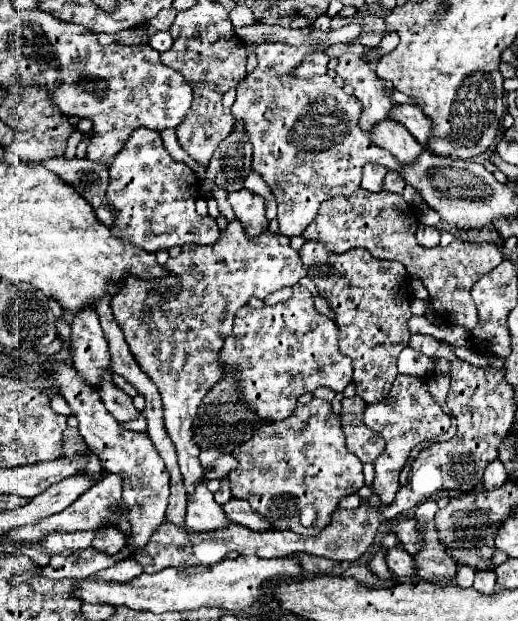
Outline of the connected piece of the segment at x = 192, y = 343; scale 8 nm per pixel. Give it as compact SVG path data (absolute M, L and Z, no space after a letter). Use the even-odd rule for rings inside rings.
M239 218L229 220L227 228L223 230L221 238L215 244L211 244L211 246L199 246L199 244L183 246L181 254L177 258L169 258L165 262L165 268L171 270L173 274L177 274L181 280L181 294L177 300L171 300L165 306L157 306L155 310L143 310L143 294L147 294L147 290L155 284L147 284L145 280L131 276L131 278L127 278L127 290L123 290L123 294L119 294L119 298L115 298L115 302L111 302L111 308L113 308L113 318L119 324L119 328L123 330L125 340L129 344L137 364L159 388L159 394L163 398L165 428L177 448L179 468L181 468L181 474L185 480L185 490L191 496L195 492L197 484L201 484L205 480L203 466L199 464L201 450L193 442L191 426L193 426L193 418L197 414L197 406L201 404L203 396L223 376L223 368L219 366L217 356L219 356L219 350L223 348L225 338L231 334L235 312L241 306L245 306L251 296L265 300L265 296L269 296L275 290L281 290L285 286L295 286L307 272L303 272L301 258L291 248L287 236L263 230L261 234L249 238L249 234Z

